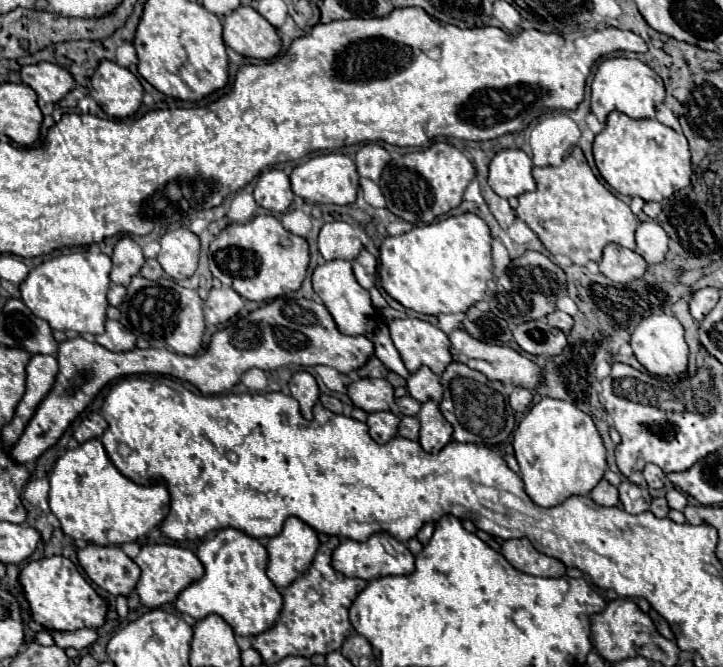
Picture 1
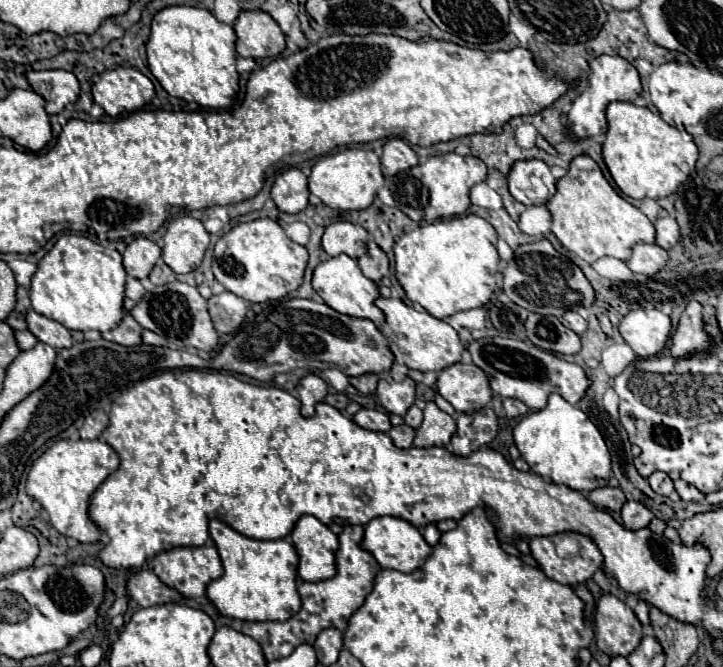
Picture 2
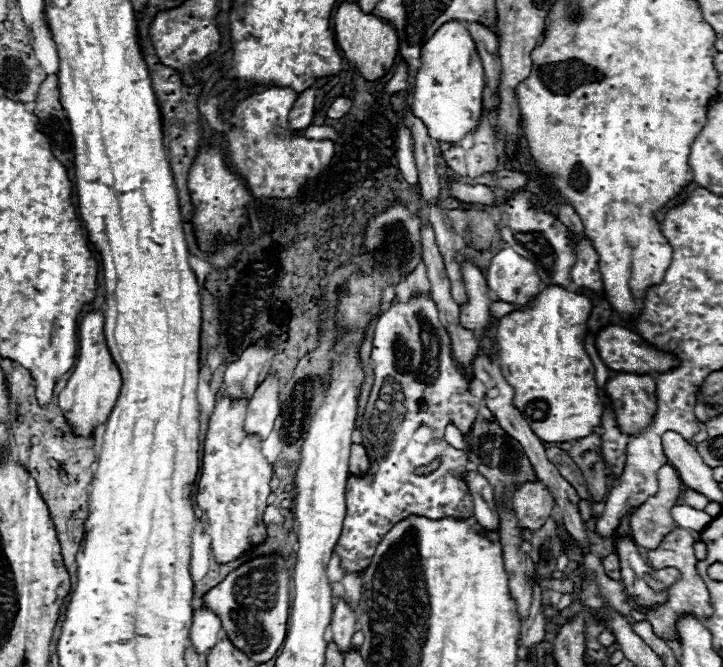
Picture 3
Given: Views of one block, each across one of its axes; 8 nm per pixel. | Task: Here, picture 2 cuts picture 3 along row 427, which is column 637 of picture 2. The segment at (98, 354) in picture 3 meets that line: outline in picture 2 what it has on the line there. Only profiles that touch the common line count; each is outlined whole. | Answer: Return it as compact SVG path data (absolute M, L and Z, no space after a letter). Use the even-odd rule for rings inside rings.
M598 56L592 64L592 74L590 74L590 86L572 102L570 112L566 114L572 132L576 138L588 138L588 136L598 136L604 134L604 110L610 102L624 100L624 102L634 102L642 94L642 84L638 70L624 58L620 56Z

